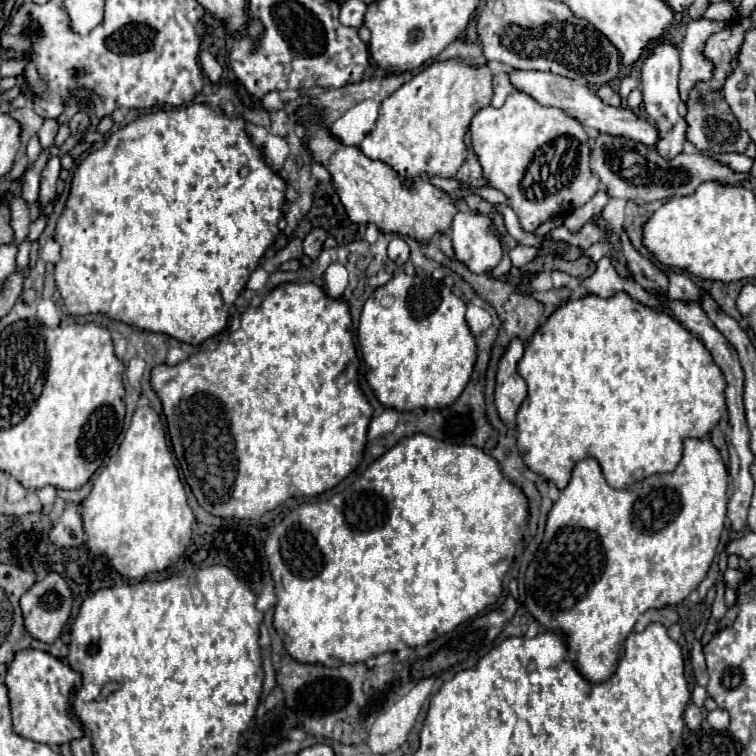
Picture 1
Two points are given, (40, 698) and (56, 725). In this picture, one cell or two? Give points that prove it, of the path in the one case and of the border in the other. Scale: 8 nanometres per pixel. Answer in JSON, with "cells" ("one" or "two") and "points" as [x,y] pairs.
{"cells":"one","points":[[57,724]]}

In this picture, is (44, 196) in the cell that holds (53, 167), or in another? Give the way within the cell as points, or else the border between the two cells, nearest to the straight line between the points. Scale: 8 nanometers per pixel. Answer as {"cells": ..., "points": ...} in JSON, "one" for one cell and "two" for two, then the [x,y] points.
{"cells":"one","points":[[47,182]]}

